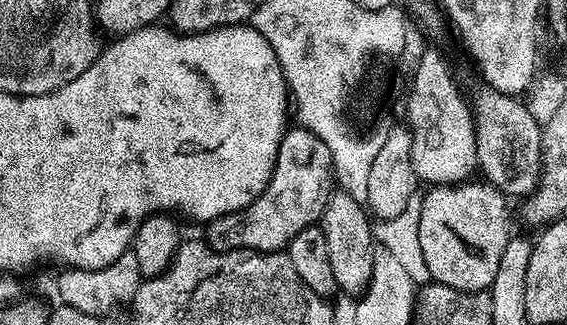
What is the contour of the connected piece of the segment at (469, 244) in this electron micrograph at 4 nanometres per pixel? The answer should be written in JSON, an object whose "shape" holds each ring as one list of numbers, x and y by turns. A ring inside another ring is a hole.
{"shape":[[488,183,433,186,423,198,419,241,431,281,456,292,483,292,495,282,503,252,511,241,506,197]]}

